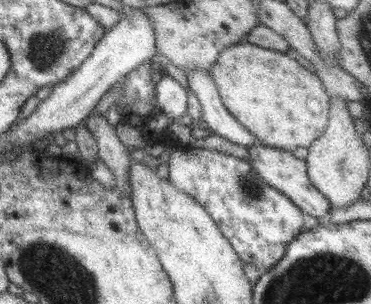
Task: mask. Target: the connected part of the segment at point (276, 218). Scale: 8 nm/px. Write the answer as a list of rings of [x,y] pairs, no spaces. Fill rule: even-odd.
[[[176,142],[176,145],[179,146],[178,152],[176,152],[172,155],[170,154],[169,163],[170,163],[171,167],[170,167],[169,178],[168,179],[179,190],[182,190],[183,192],[186,192],[188,195],[191,195],[195,199],[195,201],[198,202],[210,214],[210,217],[212,219],[214,219],[214,221],[217,223],[217,226],[220,228],[220,232],[226,237],[226,239],[228,239],[228,242],[236,250],[236,253],[238,254],[238,257],[243,261],[244,264],[255,265],[256,267],[258,267],[261,274],[263,274],[265,271],[268,271],[275,263],[278,263],[279,259],[282,259],[282,256],[286,253],[288,244],[290,244],[292,241],[294,241],[294,239],[296,239],[296,237],[304,231],[304,227],[303,227],[304,219],[302,218],[302,215],[304,215],[304,212],[301,209],[298,209],[298,207],[296,207],[294,205],[294,203],[292,203],[292,201],[290,201],[286,197],[286,195],[284,195],[283,193],[279,193],[279,191],[277,189],[274,189],[274,187],[272,187],[271,185],[268,185],[265,181],[263,181],[263,179],[261,177],[259,177],[259,175],[257,174],[257,171],[253,169],[250,162],[245,161],[244,159],[237,158],[235,156],[229,155],[228,153],[219,152],[218,150],[212,150],[212,149],[210,150],[210,149],[206,148],[206,149],[198,149],[198,150],[194,151],[194,150],[190,150],[190,149],[180,147],[180,145],[177,142]]]

